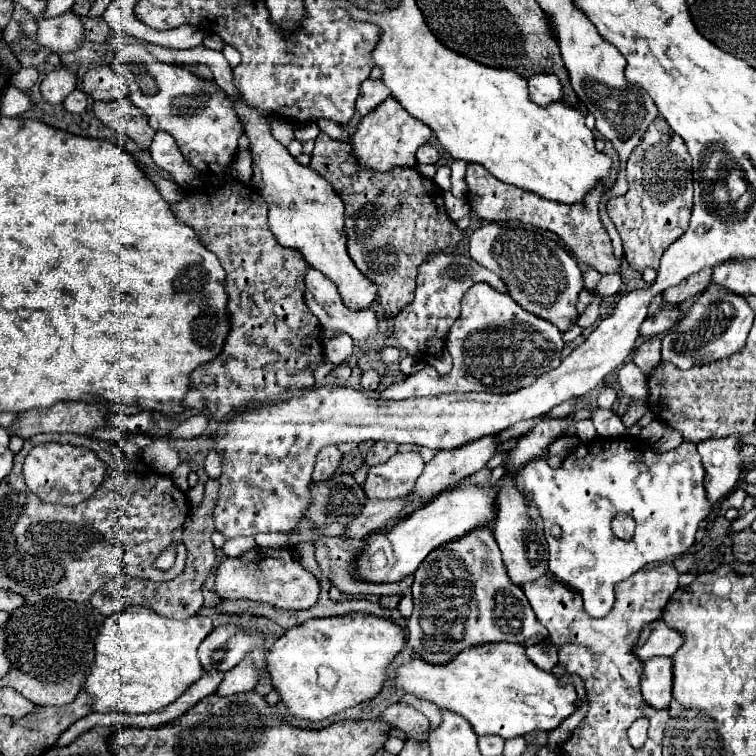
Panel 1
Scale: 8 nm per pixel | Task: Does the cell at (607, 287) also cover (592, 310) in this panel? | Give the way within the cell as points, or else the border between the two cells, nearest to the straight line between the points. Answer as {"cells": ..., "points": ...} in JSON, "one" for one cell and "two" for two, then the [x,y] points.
{"cells":"two","points":[[594,292],[598,293],[603,299]]}

